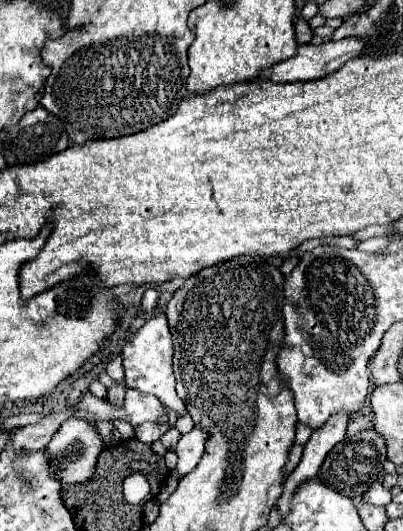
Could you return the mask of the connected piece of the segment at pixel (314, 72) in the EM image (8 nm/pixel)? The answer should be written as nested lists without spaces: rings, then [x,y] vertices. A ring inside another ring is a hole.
[[[346,37],[340,41],[326,41],[320,45],[300,45],[296,57],[286,59],[264,71],[262,77],[272,83],[314,81],[338,71],[346,61],[358,57],[364,49],[364,41],[358,37]]]

